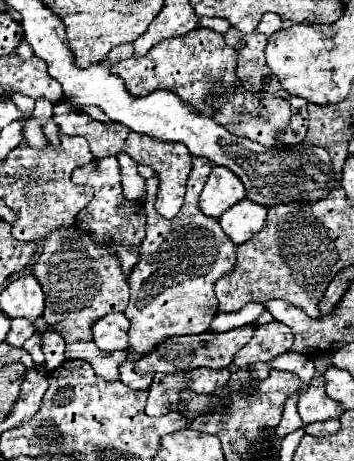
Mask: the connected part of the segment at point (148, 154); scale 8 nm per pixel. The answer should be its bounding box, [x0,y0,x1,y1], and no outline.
[53,103,191,219]

